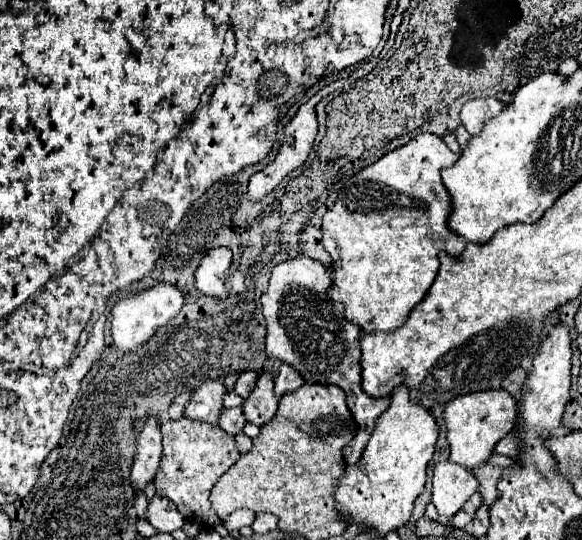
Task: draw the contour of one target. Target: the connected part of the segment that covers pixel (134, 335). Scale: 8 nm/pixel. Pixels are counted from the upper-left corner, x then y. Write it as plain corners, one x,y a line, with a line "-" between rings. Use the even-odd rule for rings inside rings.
159,282
151,288
145,288
137,294
117,300
111,310
111,332
113,332
115,346
121,348
123,352
143,346
143,342
147,342
151,338
151,334
155,334
155,330
159,330
159,326
167,324
175,314
181,312
181,306
183,306
183,294
177,286
173,286
169,282

